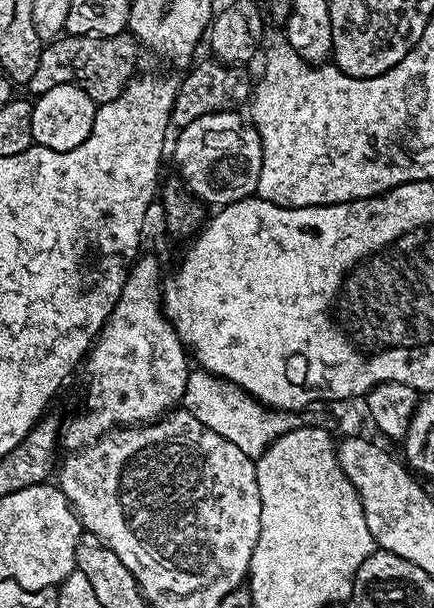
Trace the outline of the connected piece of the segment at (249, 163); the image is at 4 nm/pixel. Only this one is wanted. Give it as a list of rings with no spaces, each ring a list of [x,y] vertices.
[[[228,111],[201,115],[201,119],[193,119],[193,123],[178,130],[179,138],[175,141],[178,176],[182,184],[208,206],[222,207],[255,193],[263,162],[261,139],[255,126],[241,114]]]

